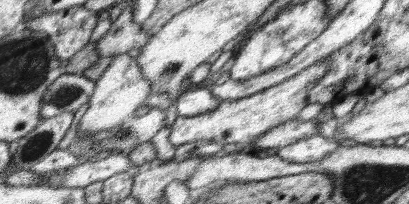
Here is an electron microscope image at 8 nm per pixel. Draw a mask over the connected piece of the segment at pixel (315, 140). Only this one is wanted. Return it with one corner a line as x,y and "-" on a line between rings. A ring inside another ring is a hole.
322,135
303,138
295,144
276,150
276,156
282,160
295,164
316,163
335,152
339,148
335,140
324,138

